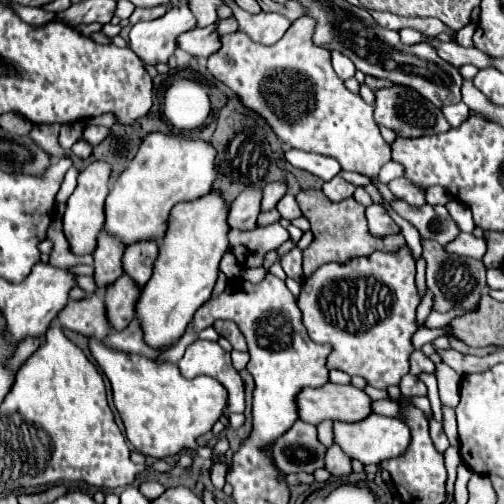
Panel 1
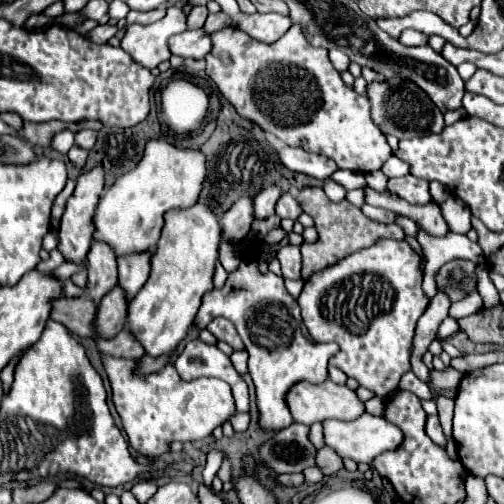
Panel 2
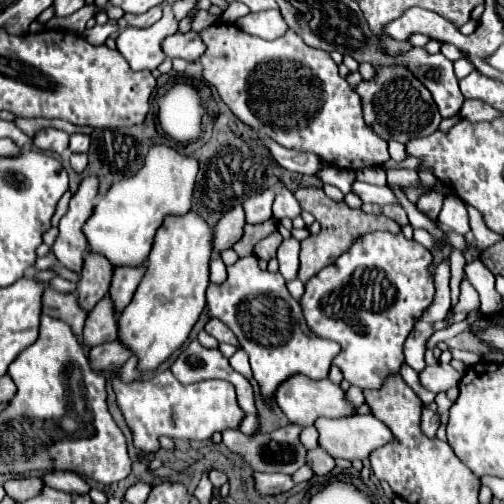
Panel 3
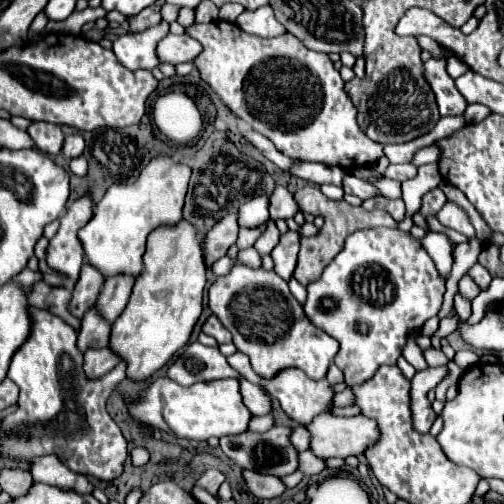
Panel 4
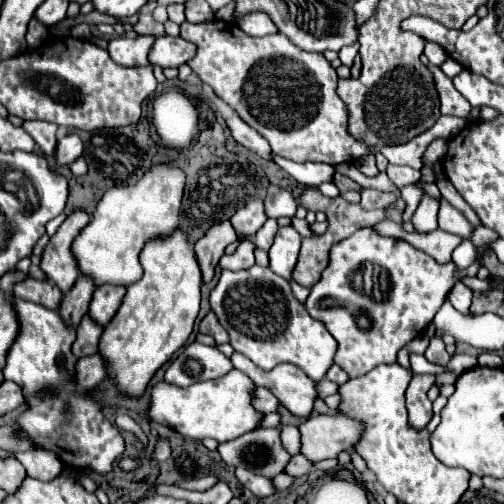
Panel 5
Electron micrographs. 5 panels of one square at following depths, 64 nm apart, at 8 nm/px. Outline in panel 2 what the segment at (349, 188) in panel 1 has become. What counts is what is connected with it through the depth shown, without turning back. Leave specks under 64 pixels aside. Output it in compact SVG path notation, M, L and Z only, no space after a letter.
M326 180L326 184L324 184L324 192L326 192L326 196L328 196L330 200L334 200L334 202L344 200L344 196L346 196L346 190L344 190L340 184L332 182L332 180Z

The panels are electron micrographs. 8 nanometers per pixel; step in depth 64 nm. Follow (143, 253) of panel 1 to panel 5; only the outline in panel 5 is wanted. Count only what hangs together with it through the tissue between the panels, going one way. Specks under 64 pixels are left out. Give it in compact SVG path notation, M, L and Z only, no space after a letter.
M102 286L96 288L92 302L88 306L88 316L92 316L92 320L96 320L96 324L106 326L112 316L116 314L122 298L126 294L124 286Z

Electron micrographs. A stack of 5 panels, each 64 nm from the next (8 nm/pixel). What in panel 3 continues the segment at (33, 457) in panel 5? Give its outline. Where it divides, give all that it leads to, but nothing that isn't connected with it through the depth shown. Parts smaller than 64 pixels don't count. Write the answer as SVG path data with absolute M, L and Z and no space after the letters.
M50 470L42 476L42 482L46 486L64 490L64 492L76 492L76 494L88 494L90 486L86 484L86 480L82 480L78 474L68 472L68 470Z

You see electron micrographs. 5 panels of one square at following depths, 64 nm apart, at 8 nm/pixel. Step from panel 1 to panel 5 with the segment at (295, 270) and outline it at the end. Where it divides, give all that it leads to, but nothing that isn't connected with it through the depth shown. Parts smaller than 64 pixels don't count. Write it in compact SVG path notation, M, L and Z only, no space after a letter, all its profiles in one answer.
M286 226L286 228L278 230L278 234L274 238L274 244L268 250L272 272L276 272L282 278L290 280L292 270L298 262L300 242L302 242L302 236L292 226Z

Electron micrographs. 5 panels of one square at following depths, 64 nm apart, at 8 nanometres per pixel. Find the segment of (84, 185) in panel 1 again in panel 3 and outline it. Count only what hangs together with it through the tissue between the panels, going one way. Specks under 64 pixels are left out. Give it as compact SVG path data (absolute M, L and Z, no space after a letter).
M96 176L84 178L78 192L70 198L68 212L60 220L60 234L52 246L52 254L56 256L58 264L62 264L72 272L82 270L84 252L88 248L86 238L82 234L82 226L92 216L96 194L98 194L98 178Z

